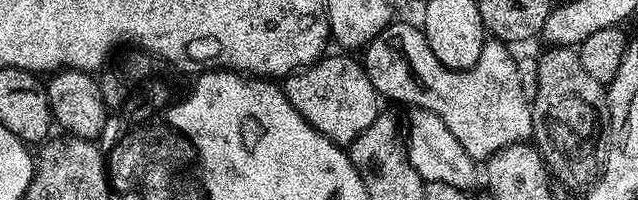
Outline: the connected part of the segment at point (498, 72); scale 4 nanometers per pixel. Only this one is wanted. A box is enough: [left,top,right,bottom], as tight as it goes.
[362,22,532,162]

